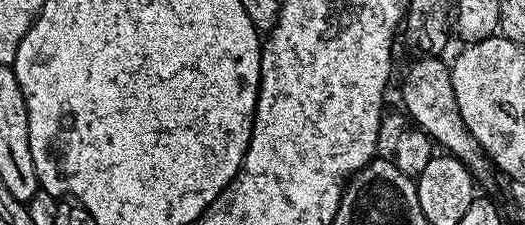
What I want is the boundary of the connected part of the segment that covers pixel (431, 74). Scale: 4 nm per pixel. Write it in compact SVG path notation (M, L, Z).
M425 55L417 58L410 65L406 78L402 81L402 105L406 113L411 117L413 124L427 133L435 144L442 145L447 154L465 163L475 178L482 179L486 172L491 172L492 162L486 156L486 152L476 143L476 139L468 131L460 111L456 107L456 91L452 91L452 79L447 62L442 62L441 56L427 57Z

